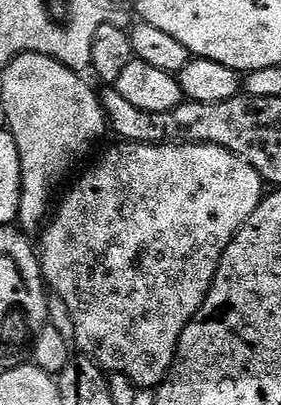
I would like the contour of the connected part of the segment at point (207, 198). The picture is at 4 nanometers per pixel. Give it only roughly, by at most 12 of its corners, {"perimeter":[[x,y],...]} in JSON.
{"perimeter":[[214,143],[116,144],[39,238],[75,347],[156,389],[263,198]]}

